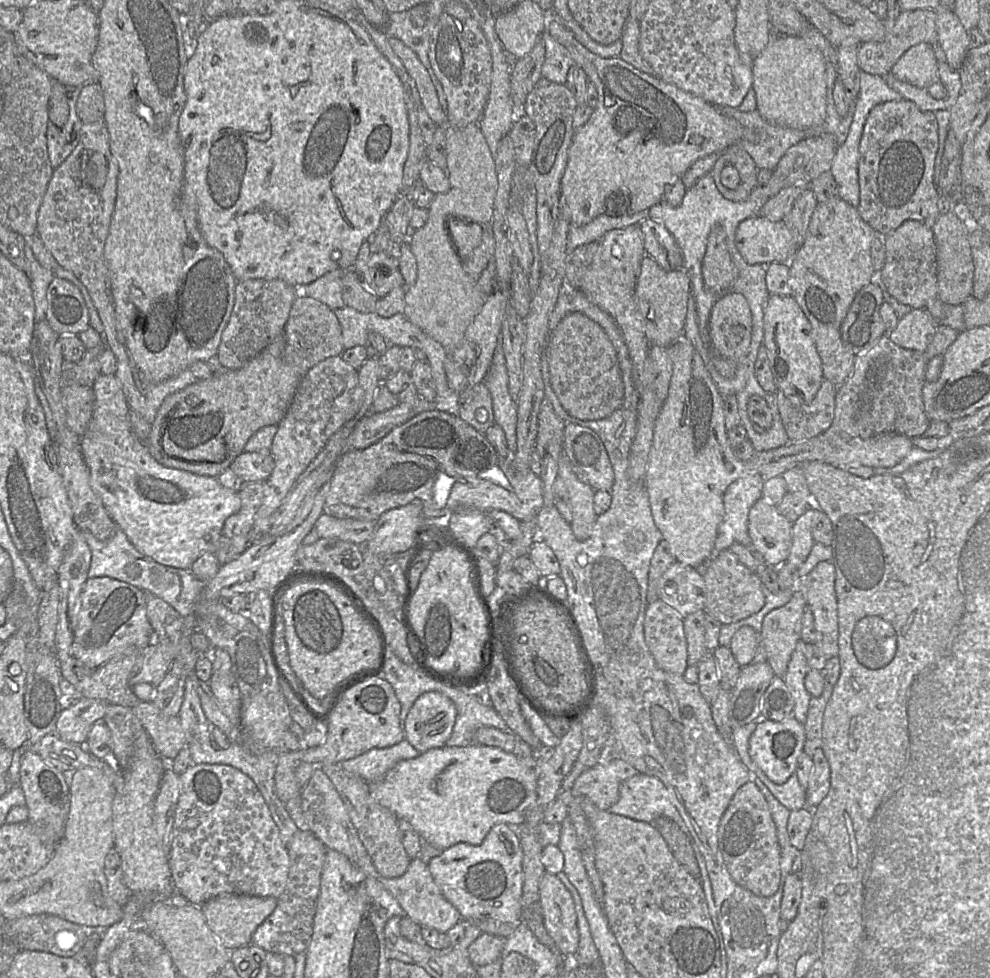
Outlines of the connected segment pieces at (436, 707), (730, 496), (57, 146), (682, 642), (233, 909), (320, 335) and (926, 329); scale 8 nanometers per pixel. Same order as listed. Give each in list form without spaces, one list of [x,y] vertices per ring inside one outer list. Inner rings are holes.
[[[439,691],[420,695],[405,720],[405,738],[420,753],[446,746],[456,721],[453,701]]]
[[[749,474],[732,482],[724,494],[724,517],[709,559],[729,549],[733,543],[752,545],[748,533],[748,518],[752,506],[762,497],[763,480],[760,474]]]
[[[73,85],[65,86],[65,96],[69,106],[68,119],[65,125],[58,128],[50,121],[48,122],[47,151],[53,169],[64,162],[79,141],[80,129],[83,124],[77,112],[77,99],[80,89],[81,87]]]
[[[661,599],[648,604],[644,620],[646,644],[662,670],[683,676],[688,667],[684,618]]]
[[[222,894],[203,903],[200,908],[214,935],[228,951],[233,951],[251,944],[254,931],[274,911],[276,904],[275,897]]]
[[[298,293],[292,304],[283,336],[285,338],[283,359],[301,376],[318,362],[339,356],[344,350],[340,324],[334,312],[319,300],[302,293]]]
[[[925,307],[916,308],[901,317],[888,336],[900,347],[924,351],[931,342],[938,324]]]

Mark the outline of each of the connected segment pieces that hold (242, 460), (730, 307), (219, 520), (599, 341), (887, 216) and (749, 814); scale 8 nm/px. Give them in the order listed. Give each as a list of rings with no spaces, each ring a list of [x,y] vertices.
[[[243,452],[229,466],[243,482],[266,481],[274,469],[274,459],[267,452]]]
[[[727,293],[714,303],[709,336],[723,358],[737,364],[746,357],[752,337],[752,313],[743,294]]]
[[[99,374],[92,389],[93,414],[86,432],[80,437],[80,449],[90,472],[90,487],[110,518],[140,553],[159,564],[190,571],[203,553],[216,555],[225,521],[241,508],[238,492],[223,487],[216,477],[200,476],[159,464],[144,442],[132,432],[130,408],[115,375]]]
[[[570,313],[549,331],[544,360],[552,389],[570,415],[580,420],[599,420],[622,406],[626,384],[617,353],[601,326],[586,315]]]
[[[901,99],[876,105],[870,111],[859,143],[858,181],[861,218],[882,237],[907,220],[917,220],[932,228],[941,210],[934,182],[934,162],[938,149],[938,126],[933,111],[921,110],[910,100]]]
[[[754,781],[742,785],[731,799],[719,824],[718,848],[738,885],[760,897],[776,893],[780,882],[780,848],[768,804]]]

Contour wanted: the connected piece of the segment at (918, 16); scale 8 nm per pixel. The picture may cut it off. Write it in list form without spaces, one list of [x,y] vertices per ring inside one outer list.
[[[933,10],[901,11],[894,22],[883,23],[885,37],[882,41],[869,41],[858,47],[858,65],[866,73],[884,78],[909,48],[919,43],[937,43],[936,14]]]

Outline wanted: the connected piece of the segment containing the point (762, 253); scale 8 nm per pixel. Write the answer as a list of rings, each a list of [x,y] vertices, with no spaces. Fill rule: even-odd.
[[[754,216],[739,223],[735,245],[750,265],[789,263],[797,250],[795,239],[786,224]]]

